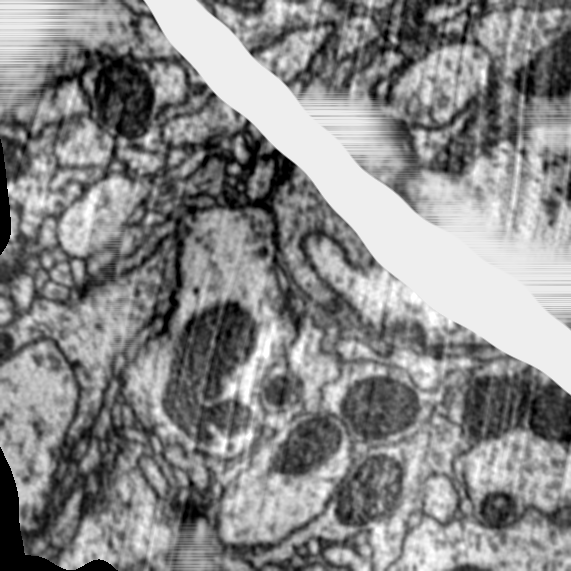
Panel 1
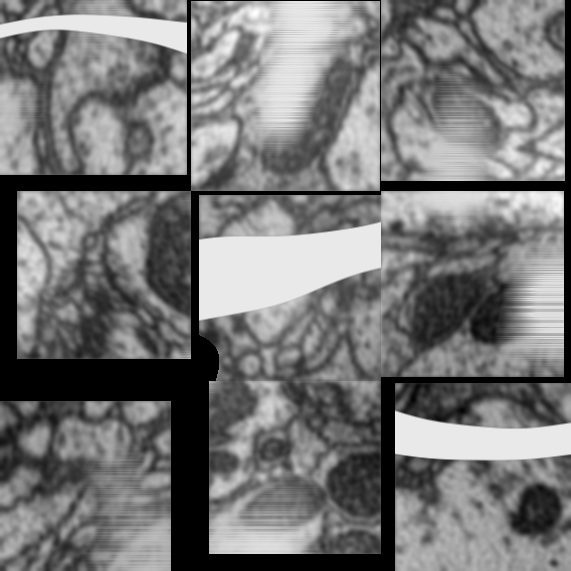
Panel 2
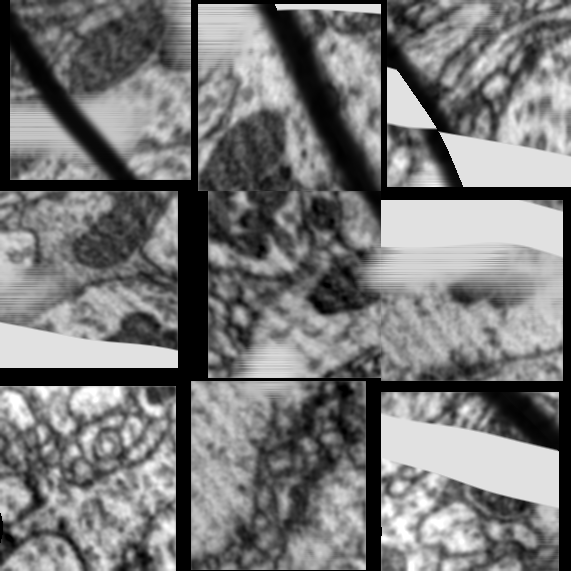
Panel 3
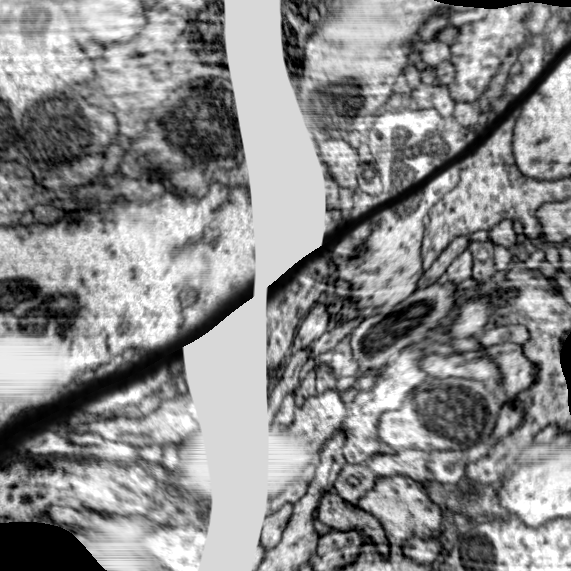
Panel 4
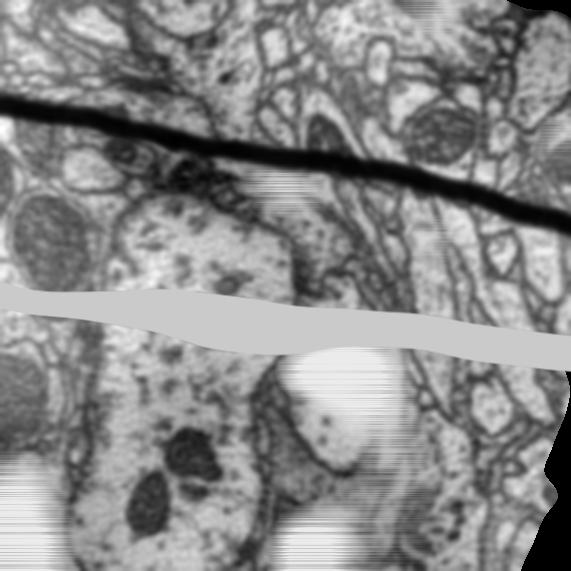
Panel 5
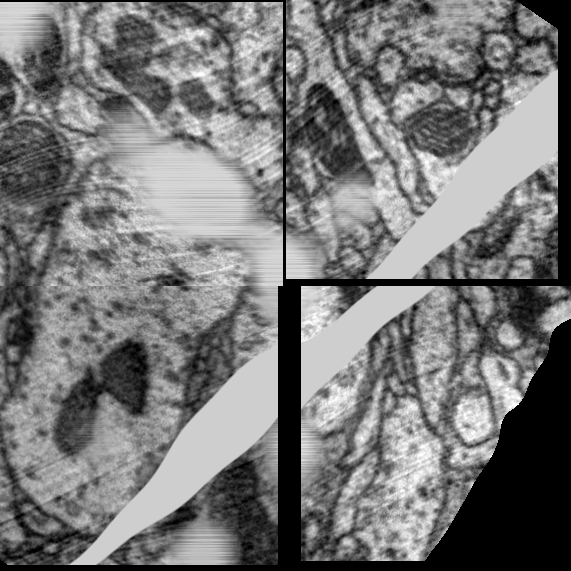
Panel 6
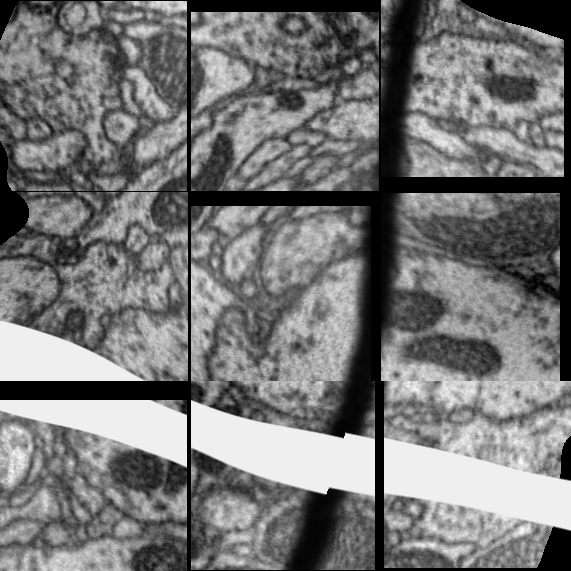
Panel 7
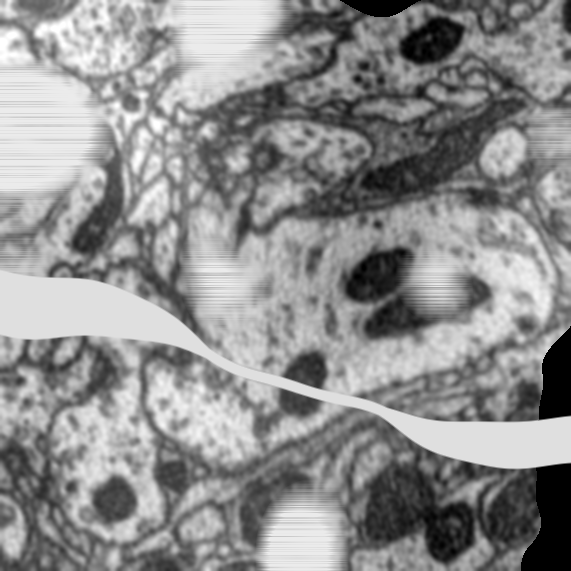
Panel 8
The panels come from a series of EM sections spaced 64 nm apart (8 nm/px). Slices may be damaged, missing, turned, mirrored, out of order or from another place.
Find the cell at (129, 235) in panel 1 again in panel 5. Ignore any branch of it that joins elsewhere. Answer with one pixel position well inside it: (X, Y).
(286, 102)

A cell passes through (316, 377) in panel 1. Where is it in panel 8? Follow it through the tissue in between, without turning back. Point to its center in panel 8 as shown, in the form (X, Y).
(207, 524)

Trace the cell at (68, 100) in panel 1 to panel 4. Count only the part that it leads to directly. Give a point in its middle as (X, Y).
(517, 374)

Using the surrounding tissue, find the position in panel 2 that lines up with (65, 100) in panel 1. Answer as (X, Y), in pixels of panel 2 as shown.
(400, 100)

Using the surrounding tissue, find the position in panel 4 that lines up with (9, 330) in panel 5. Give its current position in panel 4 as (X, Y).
(111, 97)

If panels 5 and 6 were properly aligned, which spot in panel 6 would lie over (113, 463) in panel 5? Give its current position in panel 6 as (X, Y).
(48, 367)

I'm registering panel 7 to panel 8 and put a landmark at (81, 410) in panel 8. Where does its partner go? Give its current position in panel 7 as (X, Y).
(152, 321)

